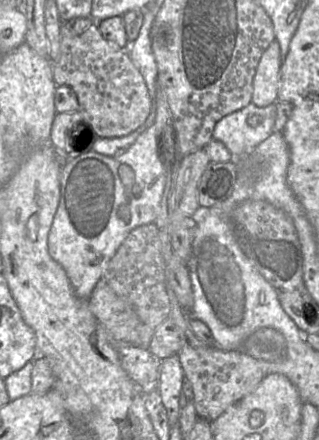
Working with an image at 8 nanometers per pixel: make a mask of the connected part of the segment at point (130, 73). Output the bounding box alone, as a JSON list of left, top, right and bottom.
[53,21,153,138]

